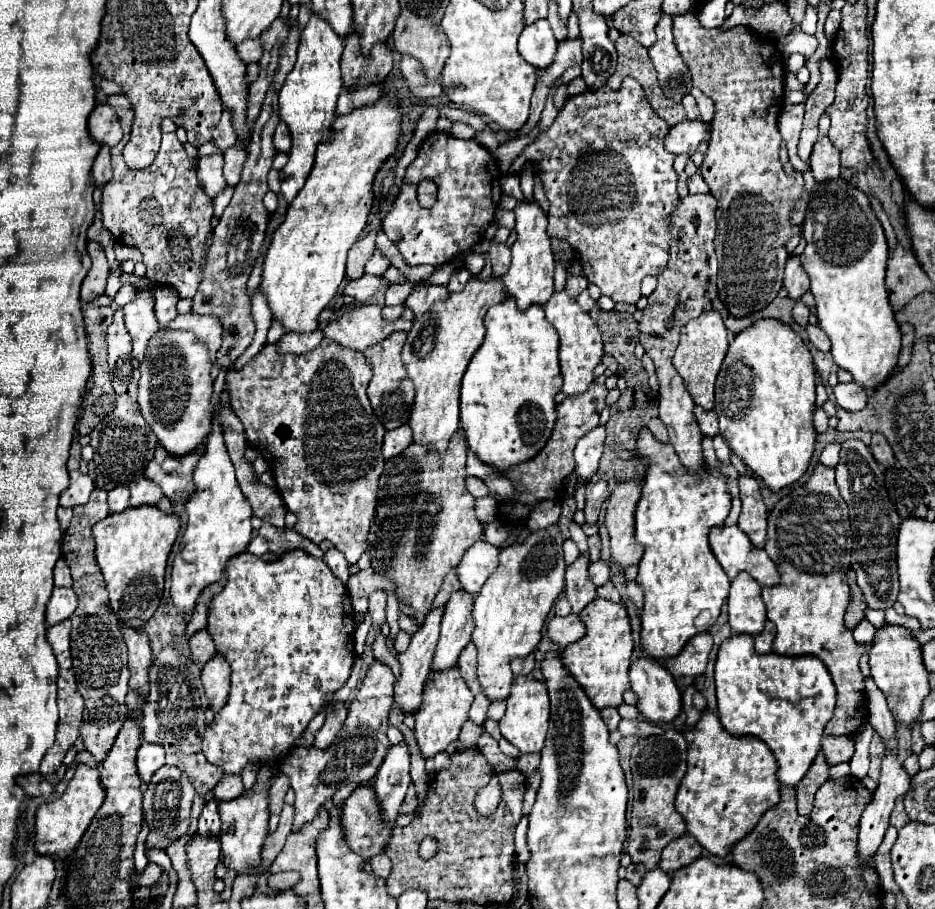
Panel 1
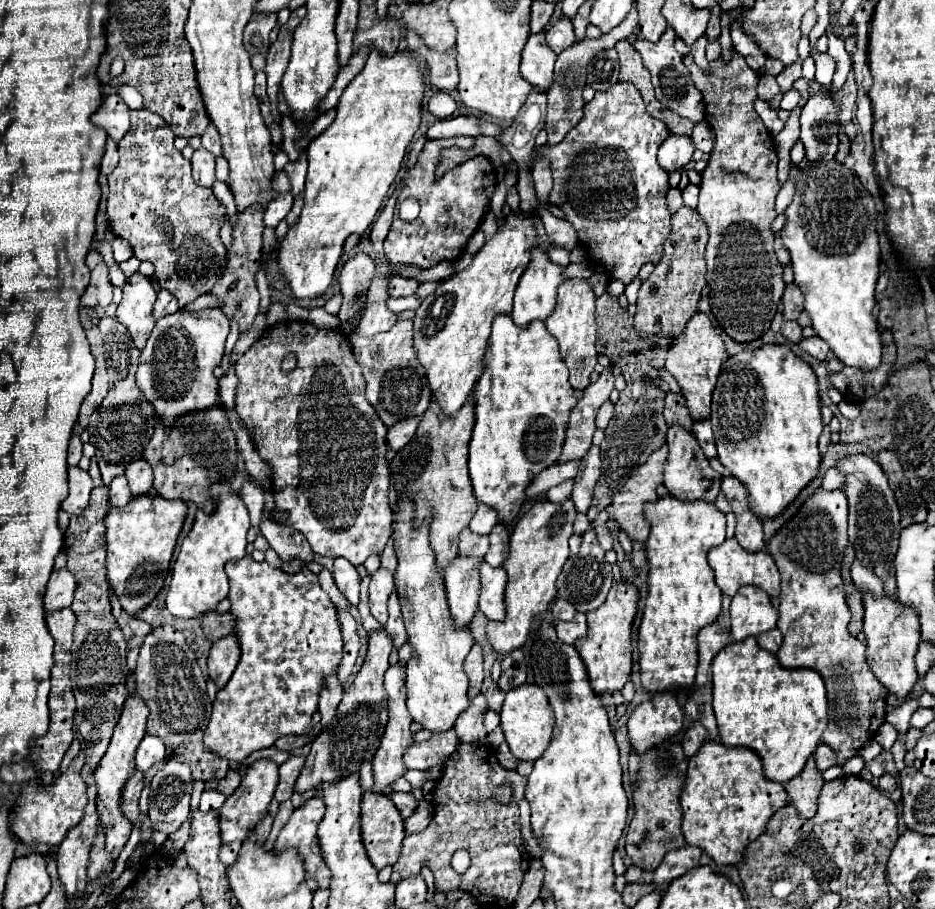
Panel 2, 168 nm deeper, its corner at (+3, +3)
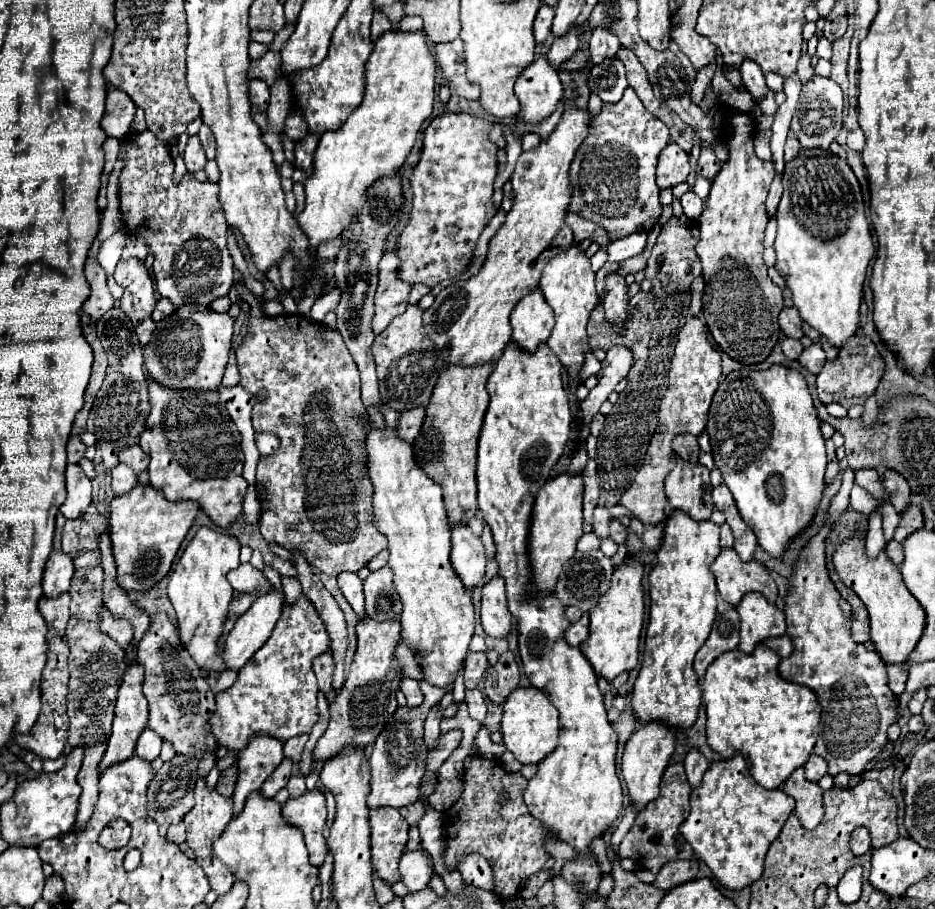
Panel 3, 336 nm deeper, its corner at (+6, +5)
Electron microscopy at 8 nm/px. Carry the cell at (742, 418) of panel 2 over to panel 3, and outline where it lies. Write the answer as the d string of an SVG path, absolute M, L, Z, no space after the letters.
M774 365L768 371L752 369L746 375L728 375L710 405L706 431L710 435L716 467L734 495L742 519L756 533L758 545L774 559L782 559L790 541L812 523L824 493L824 437L804 377L782 365Z

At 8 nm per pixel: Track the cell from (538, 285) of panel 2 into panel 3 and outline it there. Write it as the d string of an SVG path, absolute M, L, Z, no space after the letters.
M540 289L526 295L510 315L512 343L528 353L534 353L542 343L548 341L554 327L554 313L546 305Z

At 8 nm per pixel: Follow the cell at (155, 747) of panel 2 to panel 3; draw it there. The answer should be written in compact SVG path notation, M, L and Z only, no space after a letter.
M146 727L142 731L142 735L138 737L138 743L136 743L136 755L146 759L146 761L154 761L158 755L160 755L160 747L162 747L162 739L156 731L152 731L150 727Z

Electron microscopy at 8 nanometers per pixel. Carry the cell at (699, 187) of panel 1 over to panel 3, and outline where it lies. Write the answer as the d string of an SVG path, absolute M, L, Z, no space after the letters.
M688 191L688 193L684 193L682 195L682 199L680 199L680 203L682 203L682 209L684 209L684 215L688 217L688 219L698 219L700 215L702 215L702 209L704 209L704 201L694 193L694 191Z

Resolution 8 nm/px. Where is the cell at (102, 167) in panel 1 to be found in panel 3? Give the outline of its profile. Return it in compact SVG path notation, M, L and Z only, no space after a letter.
M108 137L106 143L104 143L104 153L106 153L106 165L104 165L104 173L110 175L114 163L116 163L116 157L118 157L118 149L120 149L120 141L114 139L114 137Z

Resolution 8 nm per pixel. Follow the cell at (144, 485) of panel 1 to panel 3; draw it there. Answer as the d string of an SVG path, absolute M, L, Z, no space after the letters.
M138 445L122 449L122 453L118 453L118 459L120 463L130 465L136 473L142 473L144 469L148 469L148 461L150 461L150 457Z

